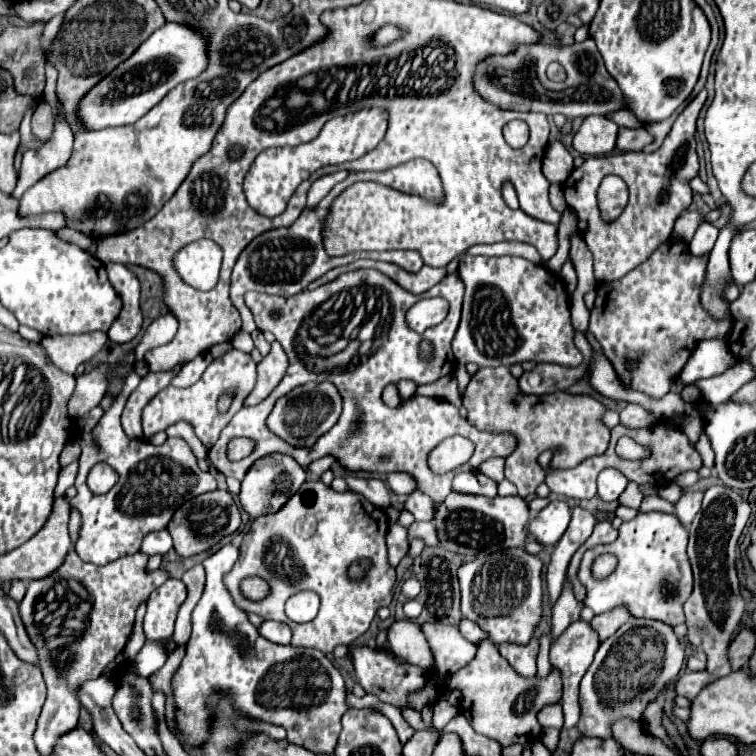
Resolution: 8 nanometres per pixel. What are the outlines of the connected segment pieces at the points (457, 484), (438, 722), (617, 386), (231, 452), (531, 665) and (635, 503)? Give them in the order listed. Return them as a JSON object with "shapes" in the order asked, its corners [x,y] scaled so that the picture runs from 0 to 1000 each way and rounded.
{"shapes":[[[[622,622],[622,624],[606,624],[601,630],[601,648],[616,651],[616,653],[638,653],[638,656],[656,656],[659,640],[651,632],[640,632],[638,624]]],[[[579,926],[579,931],[571,934],[571,942],[574,942],[574,947],[571,947],[571,958],[574,958],[577,963],[585,966],[585,963],[598,952],[598,947],[606,944],[606,937],[595,934],[590,926]]],[[[786,468],[783,492],[778,497],[780,497],[780,508],[786,511],[786,516],[791,516],[802,526],[828,529],[828,532],[841,532],[841,526],[844,526],[841,516],[820,508],[820,500],[815,497],[810,481],[799,471]]],[[[310,579],[302,587],[302,606],[304,608],[320,608],[320,606],[331,603],[336,593],[339,593],[336,582],[331,582],[331,579]]],[[[704,844],[696,854],[688,852],[661,852],[659,862],[664,870],[675,876],[675,881],[690,894],[709,892],[709,865],[712,865],[712,844]]],[[[833,638],[831,643],[828,643],[828,651],[825,653],[820,653],[820,659],[817,659],[817,664],[820,667],[828,667],[828,669],[833,669],[833,672],[847,672],[847,664],[849,664],[849,651],[847,651],[847,646],[844,646],[844,640],[839,640],[839,638]]]]}

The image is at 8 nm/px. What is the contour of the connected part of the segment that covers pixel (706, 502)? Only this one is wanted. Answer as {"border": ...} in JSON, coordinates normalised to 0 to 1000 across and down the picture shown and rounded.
{"border":[[[942,643],[931,651],[929,675],[921,680],[910,698],[910,738],[918,757],[918,783],[905,799],[910,847],[915,854],[934,862],[934,886],[944,897],[955,897],[968,889],[968,881],[963,878],[963,852],[987,807],[974,754],[974,728],[976,712],[992,685],[992,677],[992,667],[979,656],[979,651],[963,643]]]}

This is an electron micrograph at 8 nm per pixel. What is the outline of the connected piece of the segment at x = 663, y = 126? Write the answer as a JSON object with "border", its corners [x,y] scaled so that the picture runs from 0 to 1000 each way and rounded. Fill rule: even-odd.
{"border":[[[892,156],[878,159],[878,161],[870,161],[870,164],[857,164],[857,175],[862,177],[864,187],[852,194],[851,200],[853,202],[862,202],[873,196],[876,188],[878,188],[878,183],[884,180],[884,175],[889,169],[889,161],[892,161]]]}

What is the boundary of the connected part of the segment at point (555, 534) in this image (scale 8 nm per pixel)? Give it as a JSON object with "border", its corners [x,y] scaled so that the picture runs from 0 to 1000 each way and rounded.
{"border":[[[730,661],[720,675],[714,675],[709,683],[698,690],[698,709],[706,712],[712,720],[725,722],[735,720],[743,706],[749,704],[754,690],[754,669],[743,661]]]}

